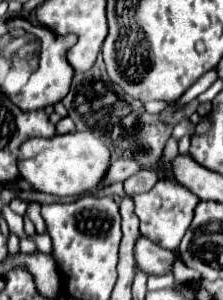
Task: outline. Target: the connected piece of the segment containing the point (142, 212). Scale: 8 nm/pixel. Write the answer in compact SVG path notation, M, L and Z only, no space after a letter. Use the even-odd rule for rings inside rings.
M158 180L150 192L132 195L125 193L123 184L117 182L94 196L113 197L115 195L121 199L126 196L132 198L134 200L134 206L136 206L136 216L140 218L140 232L146 238L150 238L154 244L160 244L162 248L168 248L172 252L178 248L178 244L180 244L186 228L190 226L190 222L194 218L194 208L200 202L200 198L194 196L194 192L190 192L188 188L184 188L184 186L180 186L180 184L172 182L172 180Z

